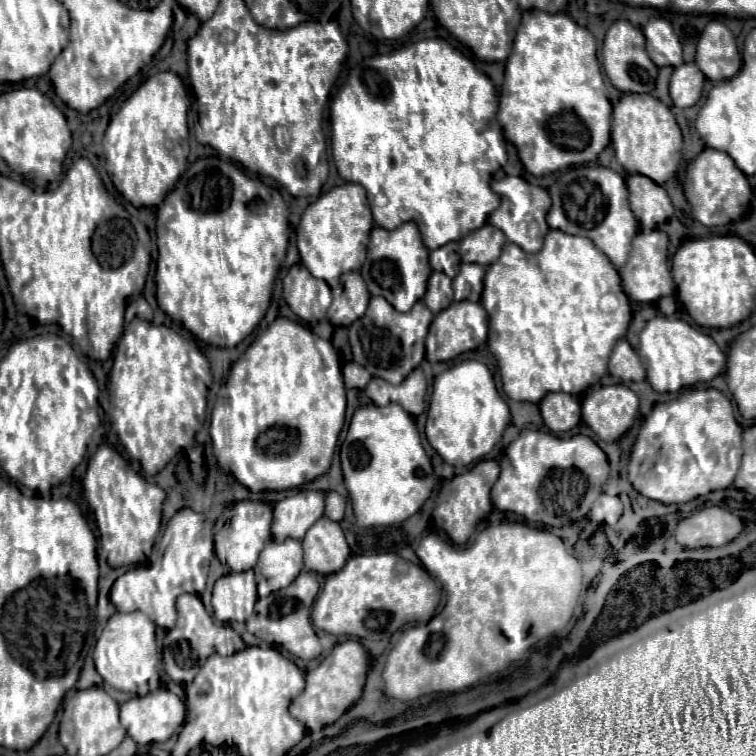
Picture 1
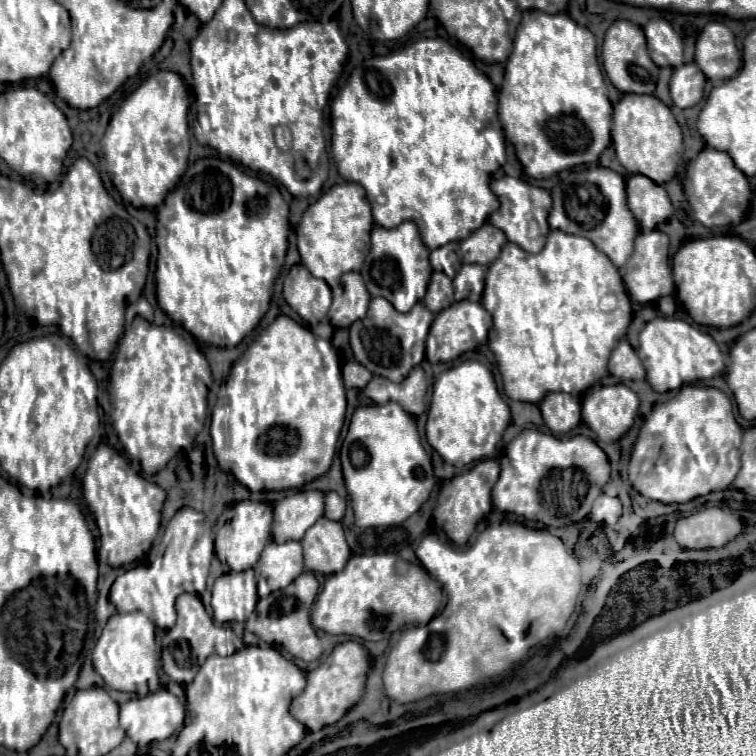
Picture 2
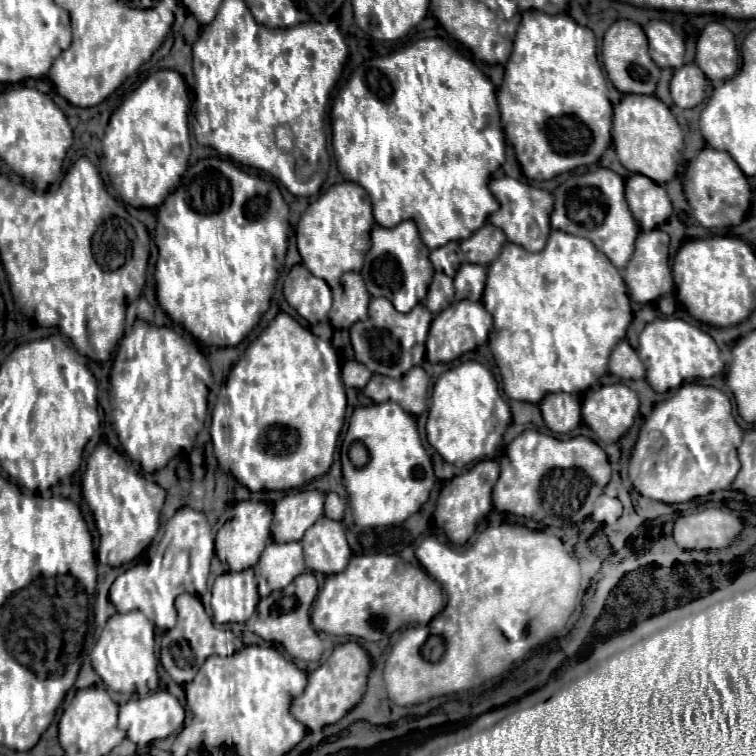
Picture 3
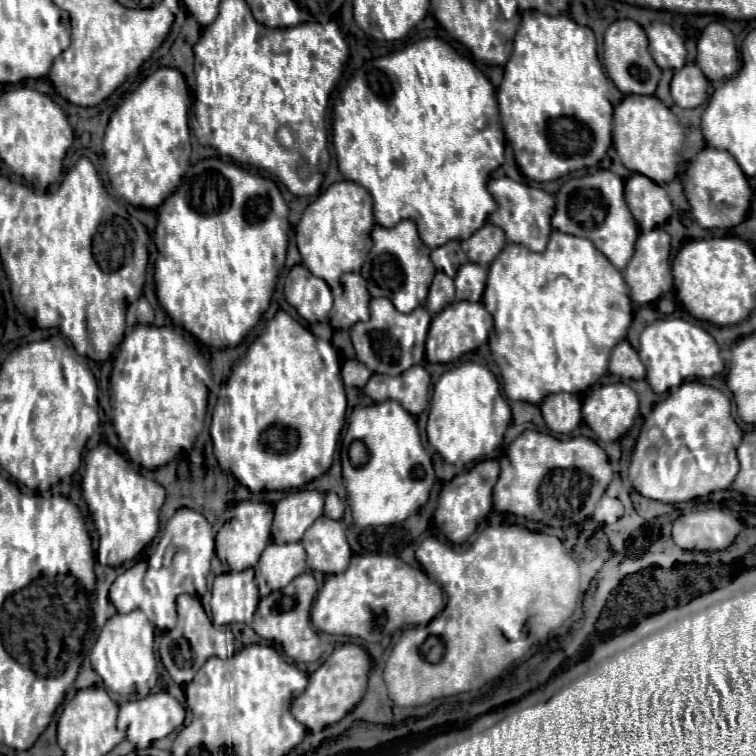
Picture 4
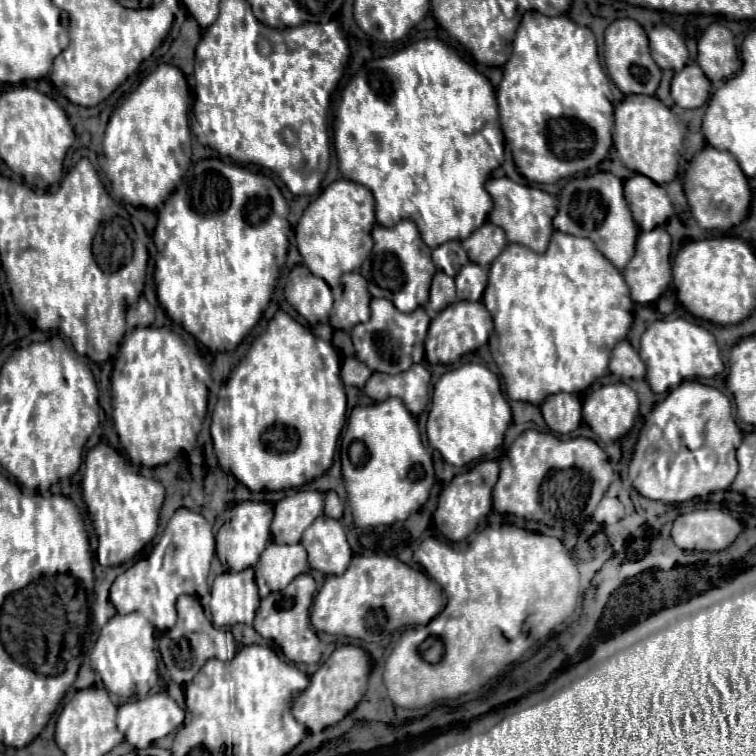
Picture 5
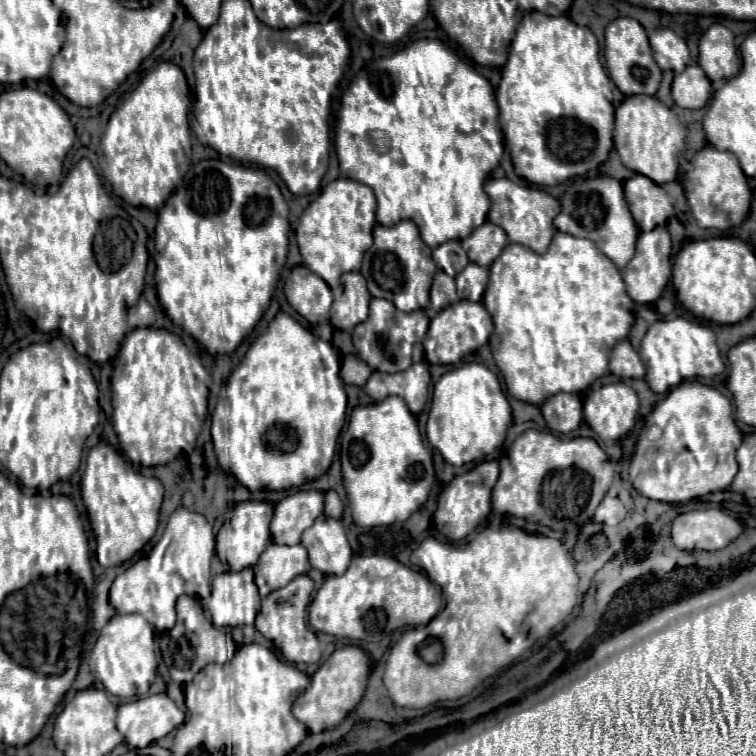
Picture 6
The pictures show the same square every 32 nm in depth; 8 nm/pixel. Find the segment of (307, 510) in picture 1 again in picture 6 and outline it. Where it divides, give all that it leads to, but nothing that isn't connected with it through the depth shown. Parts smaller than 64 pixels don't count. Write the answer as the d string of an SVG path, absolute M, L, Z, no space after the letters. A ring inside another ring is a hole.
M318 490L296 492L282 498L276 504L276 512L270 524L272 540L276 544L294 546L300 542L300 536L306 528L314 524L324 512L324 494Z

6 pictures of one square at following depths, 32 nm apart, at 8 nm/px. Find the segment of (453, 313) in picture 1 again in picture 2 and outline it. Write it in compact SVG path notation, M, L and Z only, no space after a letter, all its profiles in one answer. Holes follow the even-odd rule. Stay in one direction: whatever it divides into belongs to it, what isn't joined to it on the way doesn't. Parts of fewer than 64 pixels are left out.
M462 300L450 304L446 310L438 312L426 340L426 360L428 362L450 362L456 360L460 354L478 348L480 344L486 342L488 330L492 326L492 316L486 312L486 308L478 302Z

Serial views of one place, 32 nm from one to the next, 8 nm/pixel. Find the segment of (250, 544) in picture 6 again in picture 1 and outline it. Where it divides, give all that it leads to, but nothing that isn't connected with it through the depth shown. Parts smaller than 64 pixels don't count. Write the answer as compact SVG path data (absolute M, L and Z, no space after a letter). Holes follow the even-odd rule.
M242 500L227 507L214 527L214 550L219 561L228 565L232 572L244 572L248 568L254 568L260 550L270 540L270 524L272 506L266 502Z

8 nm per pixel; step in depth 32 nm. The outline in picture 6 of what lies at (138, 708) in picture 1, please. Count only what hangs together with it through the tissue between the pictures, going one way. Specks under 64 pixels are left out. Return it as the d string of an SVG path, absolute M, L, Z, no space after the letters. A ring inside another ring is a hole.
M156 694L118 706L118 730L132 748L144 748L184 722L184 712L166 696Z

